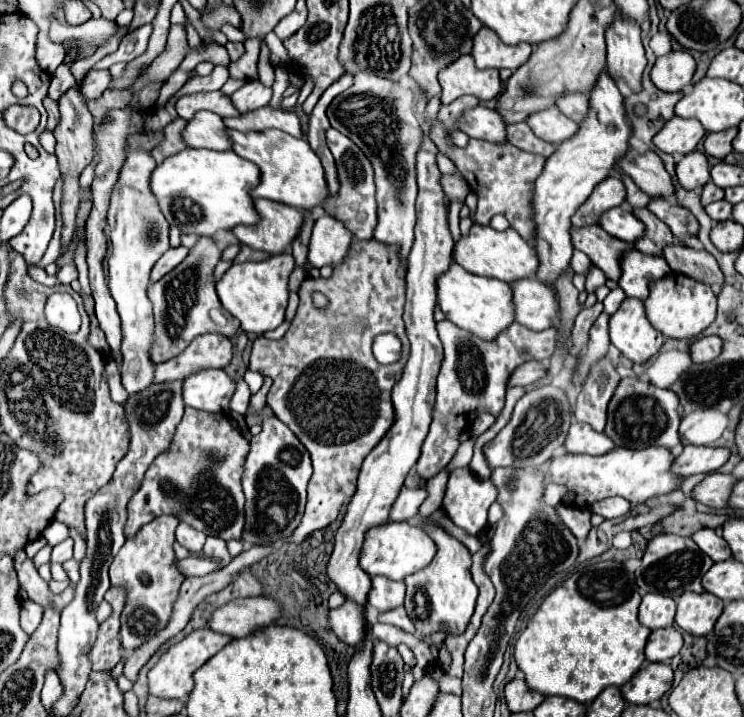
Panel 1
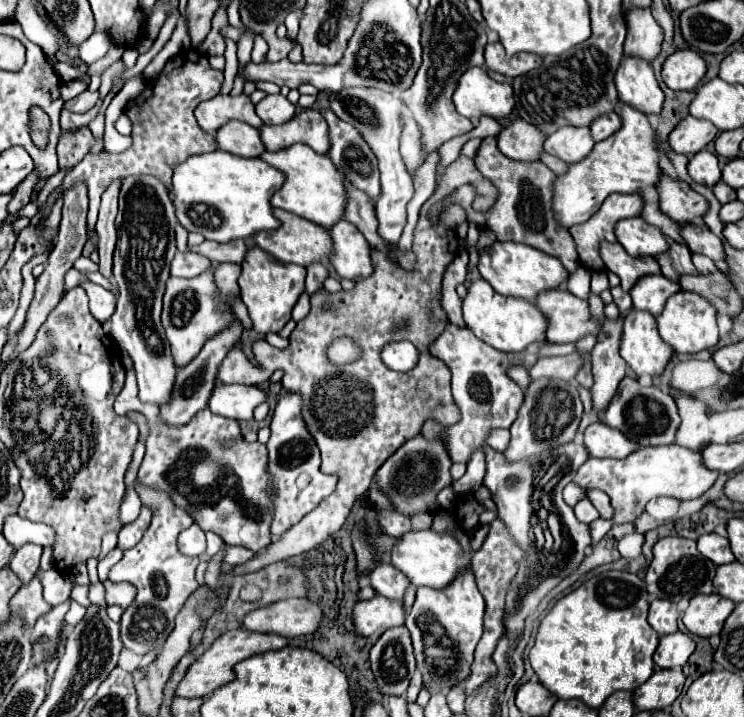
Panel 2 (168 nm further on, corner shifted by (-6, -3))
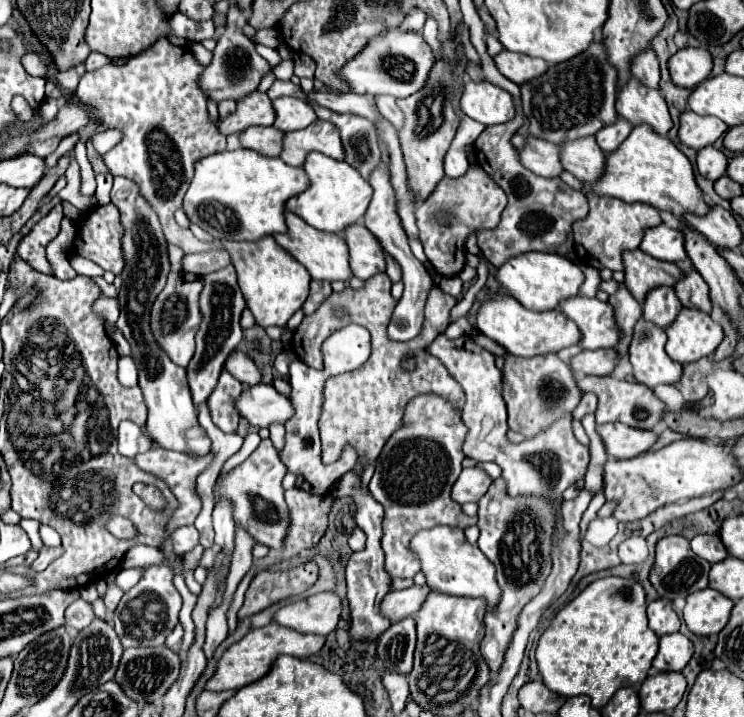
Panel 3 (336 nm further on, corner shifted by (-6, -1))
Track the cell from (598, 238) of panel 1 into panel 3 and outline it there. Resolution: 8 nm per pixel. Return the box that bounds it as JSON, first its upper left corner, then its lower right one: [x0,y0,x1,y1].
[622,250,682,302]

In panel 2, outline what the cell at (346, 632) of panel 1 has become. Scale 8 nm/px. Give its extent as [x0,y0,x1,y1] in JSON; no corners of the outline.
[354,596,404,638]

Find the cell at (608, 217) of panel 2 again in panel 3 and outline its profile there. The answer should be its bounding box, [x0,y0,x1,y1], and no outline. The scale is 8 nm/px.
[572,196,662,270]

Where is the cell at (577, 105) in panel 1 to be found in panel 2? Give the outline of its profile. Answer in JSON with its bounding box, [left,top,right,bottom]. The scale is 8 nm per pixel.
[590,112,622,142]

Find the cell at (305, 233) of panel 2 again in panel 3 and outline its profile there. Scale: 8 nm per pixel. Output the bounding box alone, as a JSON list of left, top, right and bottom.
[274,212,350,280]

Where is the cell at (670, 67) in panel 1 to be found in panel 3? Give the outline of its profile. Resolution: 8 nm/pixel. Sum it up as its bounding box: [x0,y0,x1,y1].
[668,48,712,88]

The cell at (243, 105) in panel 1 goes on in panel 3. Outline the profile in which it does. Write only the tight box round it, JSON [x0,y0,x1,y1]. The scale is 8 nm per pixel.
[272,98,316,132]

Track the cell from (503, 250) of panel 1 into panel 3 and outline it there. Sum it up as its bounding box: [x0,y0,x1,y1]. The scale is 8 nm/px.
[496,252,584,312]

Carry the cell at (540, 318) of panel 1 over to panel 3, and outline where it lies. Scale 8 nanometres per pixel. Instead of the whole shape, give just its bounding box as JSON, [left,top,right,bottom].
[560,296,618,350]

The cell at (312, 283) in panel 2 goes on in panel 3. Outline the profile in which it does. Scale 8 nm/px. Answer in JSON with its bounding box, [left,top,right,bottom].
[302,280,332,314]

